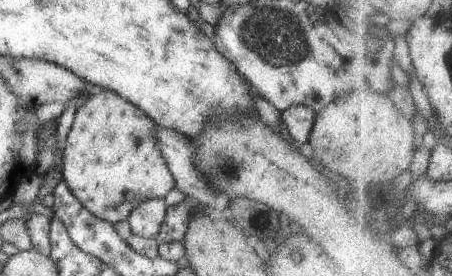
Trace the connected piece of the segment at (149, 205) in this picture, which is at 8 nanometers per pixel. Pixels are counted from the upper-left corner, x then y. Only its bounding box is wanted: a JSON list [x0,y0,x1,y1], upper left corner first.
[127,198,167,238]

